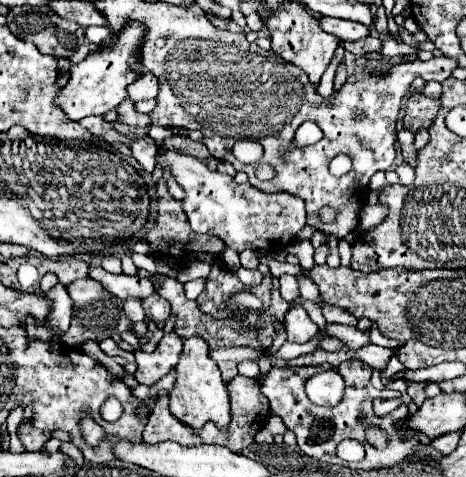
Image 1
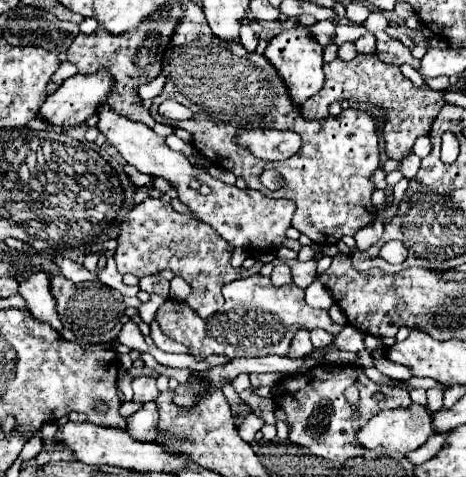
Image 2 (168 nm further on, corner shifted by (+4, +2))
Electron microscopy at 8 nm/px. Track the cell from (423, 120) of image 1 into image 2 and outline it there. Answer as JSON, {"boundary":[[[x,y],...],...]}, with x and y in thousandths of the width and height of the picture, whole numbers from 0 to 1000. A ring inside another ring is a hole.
{"boundary":[[[766,113],[749,130],[719,122],[715,130],[697,134],[693,147],[697,147],[697,176],[672,205],[663,205],[646,222],[646,243],[655,252],[702,247],[706,218],[732,214],[732,210],[800,218],[800,222],[826,231],[826,256],[818,268],[822,285],[826,285],[826,319],[830,319],[830,331],[843,331],[852,340],[861,340],[869,327],[882,323],[886,298],[899,285],[921,281],[933,243],[959,218],[955,193],[938,193],[938,189],[925,189],[912,180],[891,180],[882,168],[873,168],[861,155],[856,138],[818,130],[809,122],[809,113]]]}

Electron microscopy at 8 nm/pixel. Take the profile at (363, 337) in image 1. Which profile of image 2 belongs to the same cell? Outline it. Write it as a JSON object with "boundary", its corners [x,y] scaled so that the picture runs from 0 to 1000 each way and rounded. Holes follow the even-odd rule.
{"boundary":[[[534,579],[483,595],[483,642],[453,667],[427,667],[397,633],[358,629],[337,650],[337,671],[363,709],[397,721],[406,742],[423,755],[470,742],[487,751],[547,751],[547,746],[612,746],[637,692],[693,688],[727,700],[732,688],[706,667],[702,650],[680,650],[655,637],[650,608],[633,595],[586,600],[573,579]]]}

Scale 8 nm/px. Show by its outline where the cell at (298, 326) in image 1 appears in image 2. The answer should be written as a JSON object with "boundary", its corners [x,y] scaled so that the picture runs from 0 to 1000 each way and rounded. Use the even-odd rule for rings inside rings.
{"boundary":[[[642,692],[624,717],[624,734],[620,734],[620,751],[655,751],[672,738],[672,721],[663,713],[663,692]]]}

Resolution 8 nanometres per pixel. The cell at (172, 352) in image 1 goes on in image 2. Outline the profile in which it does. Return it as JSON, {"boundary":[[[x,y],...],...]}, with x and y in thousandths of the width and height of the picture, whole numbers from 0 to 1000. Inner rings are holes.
{"boundary":[[[303,788],[303,792],[290,792],[285,797],[285,843],[324,843],[341,830],[341,818],[333,809],[333,792],[324,788]]]}

